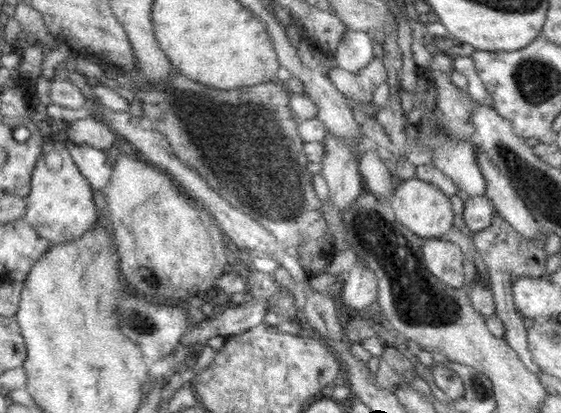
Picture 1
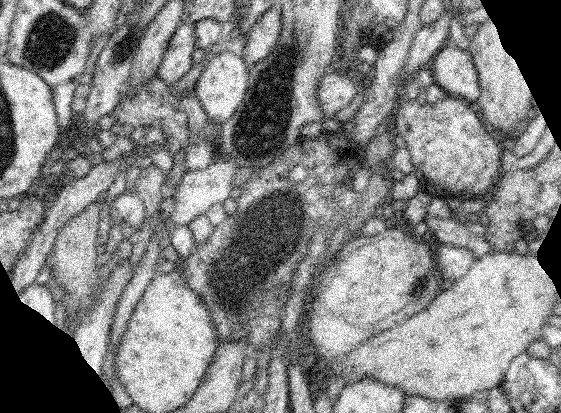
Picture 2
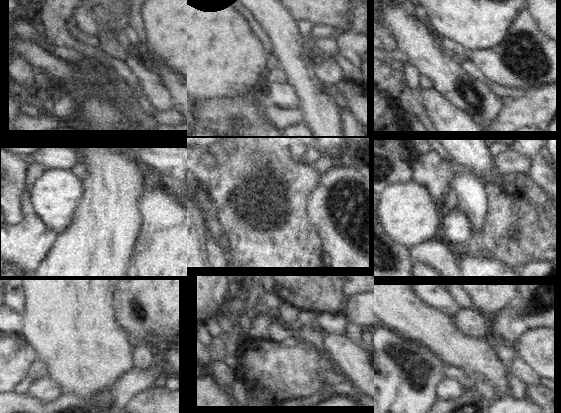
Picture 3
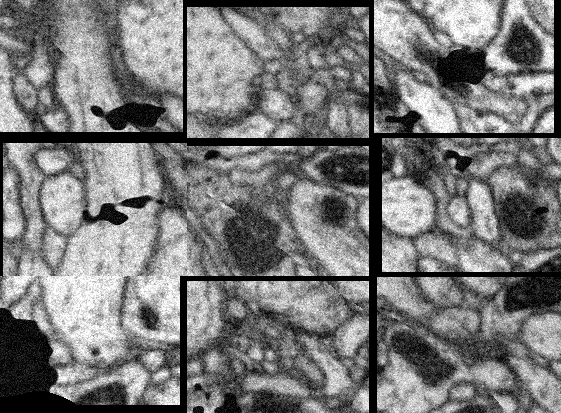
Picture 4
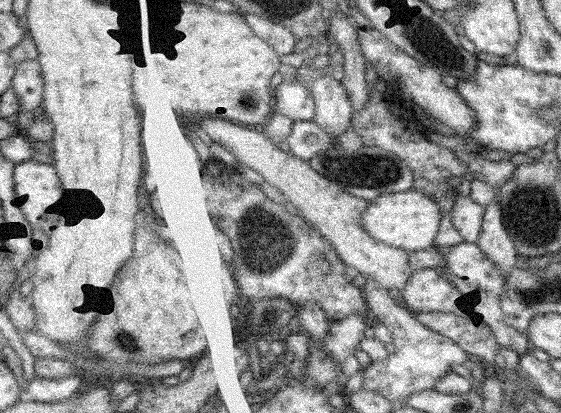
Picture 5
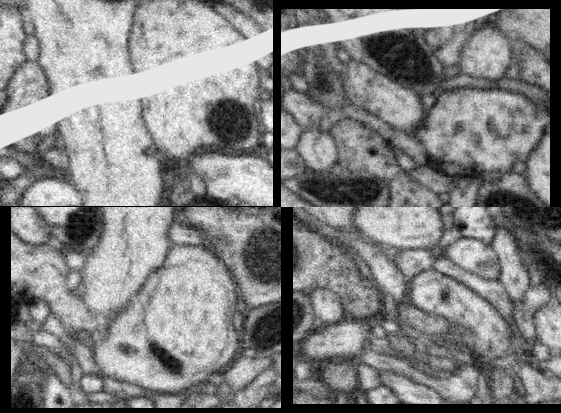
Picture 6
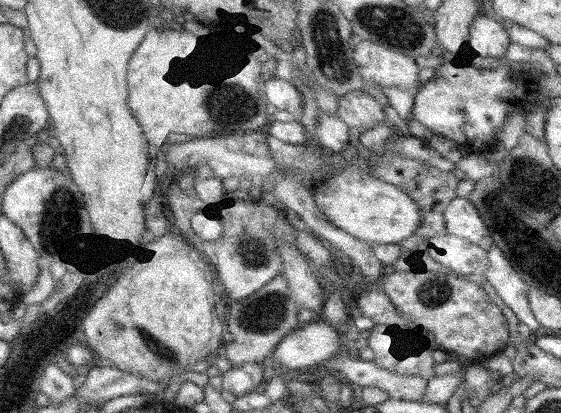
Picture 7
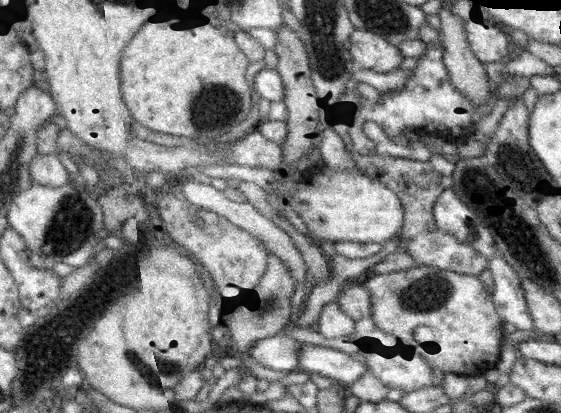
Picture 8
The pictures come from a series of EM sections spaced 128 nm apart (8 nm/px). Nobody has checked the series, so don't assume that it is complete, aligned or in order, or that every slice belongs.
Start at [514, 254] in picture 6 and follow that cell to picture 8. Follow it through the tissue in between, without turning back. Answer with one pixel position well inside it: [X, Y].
[509, 299]

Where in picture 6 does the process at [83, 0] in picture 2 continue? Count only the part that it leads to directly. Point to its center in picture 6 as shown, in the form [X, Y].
[467, 133]

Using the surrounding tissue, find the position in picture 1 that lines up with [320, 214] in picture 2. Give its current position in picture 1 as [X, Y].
[259, 237]

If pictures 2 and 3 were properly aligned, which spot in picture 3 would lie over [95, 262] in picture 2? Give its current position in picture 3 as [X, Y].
[305, 9]

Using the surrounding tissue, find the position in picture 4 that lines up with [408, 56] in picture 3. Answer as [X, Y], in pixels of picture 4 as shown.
[401, 54]

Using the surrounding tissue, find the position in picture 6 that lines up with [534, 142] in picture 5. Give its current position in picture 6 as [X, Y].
[505, 166]

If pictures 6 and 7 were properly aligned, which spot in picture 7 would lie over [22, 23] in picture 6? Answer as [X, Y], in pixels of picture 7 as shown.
[26, 41]

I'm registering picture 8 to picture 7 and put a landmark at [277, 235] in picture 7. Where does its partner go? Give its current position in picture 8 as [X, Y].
[272, 231]

